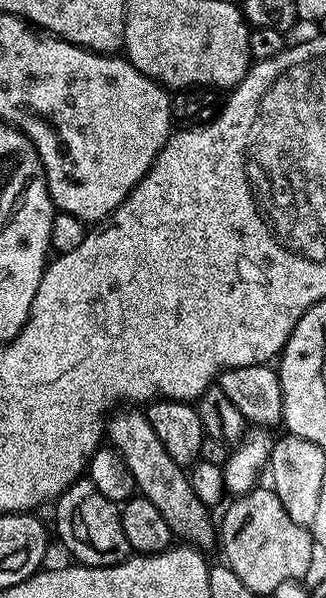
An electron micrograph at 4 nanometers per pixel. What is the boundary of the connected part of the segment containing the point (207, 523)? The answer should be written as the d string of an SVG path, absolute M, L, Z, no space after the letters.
M117 410L107 420L106 439L112 442L109 443L111 450L118 452L122 461L126 461L136 482L136 491L148 499L150 505L158 509L158 513L162 513L166 525L170 525L177 540L197 549L208 549L211 543L213 546L217 542L218 531L214 519L208 516L211 515L209 508L198 501L198 493L194 493L189 472L178 466L170 453L166 453L166 445L158 441L158 433L154 433L154 425L143 410Z

